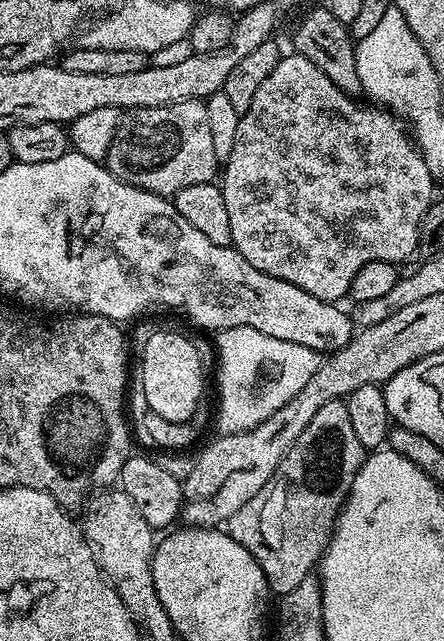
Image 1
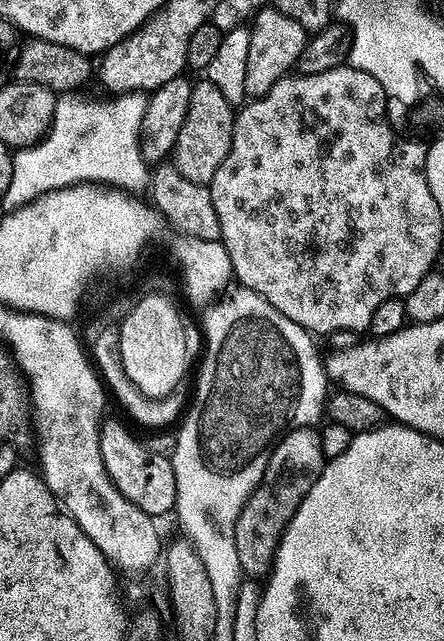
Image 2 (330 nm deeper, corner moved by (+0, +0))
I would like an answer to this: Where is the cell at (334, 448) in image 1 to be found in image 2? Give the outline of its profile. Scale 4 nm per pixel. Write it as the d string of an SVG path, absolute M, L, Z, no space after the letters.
M315 427L293 428L275 441L260 485L242 506L242 514L238 514L238 522L234 526L238 562L245 577L264 578L269 575L276 547L280 544L288 523L294 518L302 498L306 498L310 486L314 486L314 482L322 474L325 463L320 434Z

